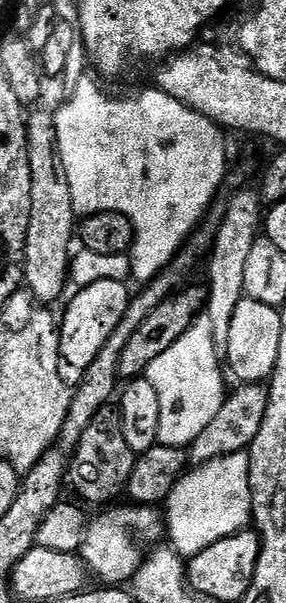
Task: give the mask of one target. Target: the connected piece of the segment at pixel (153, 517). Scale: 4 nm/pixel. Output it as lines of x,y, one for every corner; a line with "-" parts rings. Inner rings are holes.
125,502
122,508
110,507
102,516
88,521
83,546
79,553
85,567
94,577
97,576
105,586
125,586
133,579
133,575
141,569
143,551
137,540
153,546
157,540
166,535
165,517
154,505

